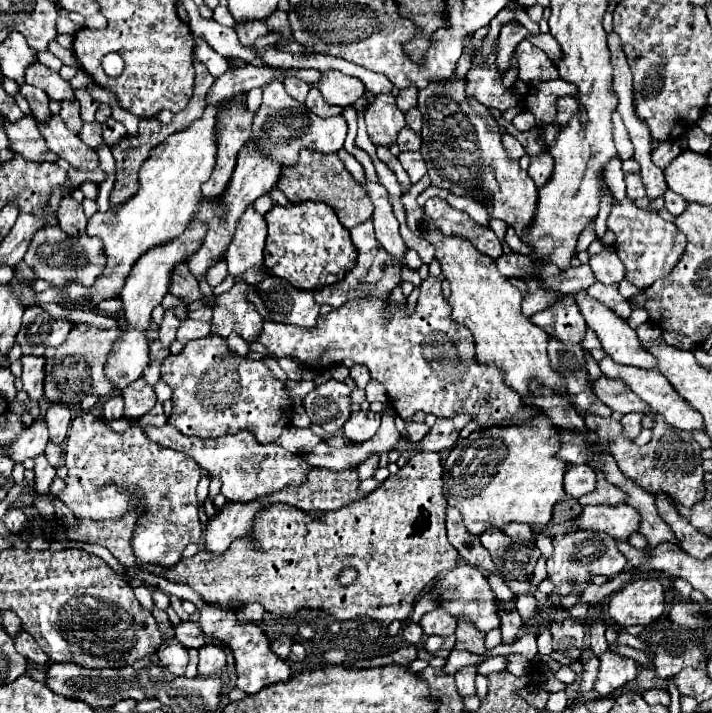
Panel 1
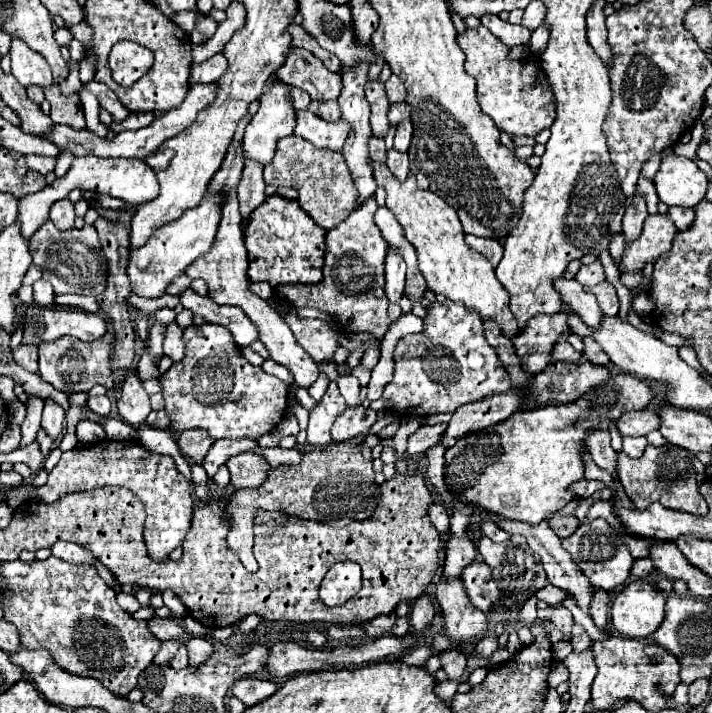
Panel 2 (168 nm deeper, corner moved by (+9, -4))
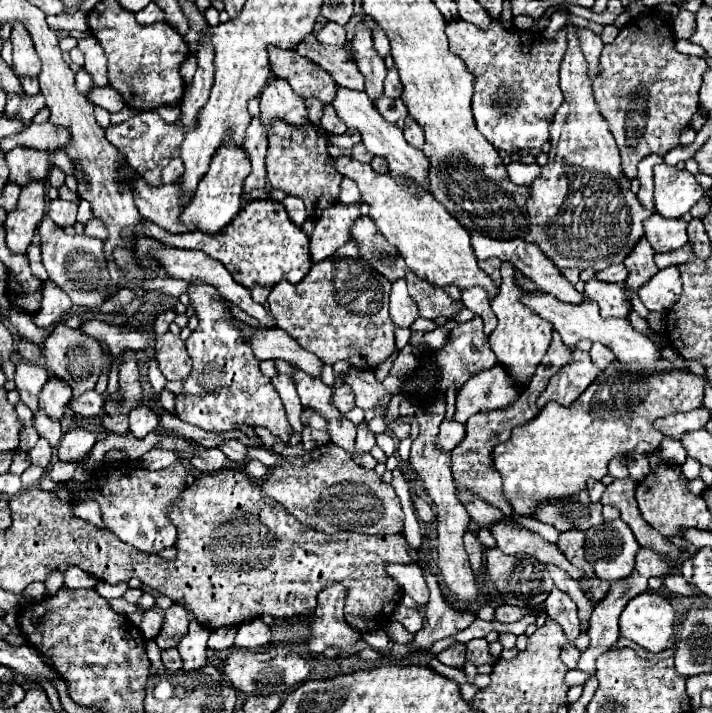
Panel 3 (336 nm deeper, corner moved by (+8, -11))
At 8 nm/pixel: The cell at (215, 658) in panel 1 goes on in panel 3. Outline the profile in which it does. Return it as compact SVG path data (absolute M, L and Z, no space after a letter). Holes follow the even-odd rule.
M198 620L190 622L188 634L178 644L178 652L182 656L184 670L198 670L198 668L202 668L206 664L208 634L210 634L210 630L204 628L204 626L200 626Z

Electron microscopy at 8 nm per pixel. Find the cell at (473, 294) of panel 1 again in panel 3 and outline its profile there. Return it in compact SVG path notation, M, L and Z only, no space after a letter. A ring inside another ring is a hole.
M340 158L334 160L334 166L342 176L352 178L362 194L362 200L370 206L370 218L376 220L376 226L384 234L384 238L396 246L400 256L404 256L404 262L408 268L418 276L428 280L434 286L450 286L454 284L460 292L480 286L486 290L488 298L494 300L500 294L500 288L492 282L492 278L478 268L478 260L472 252L470 234L458 224L456 218L452 218L442 204L434 200L432 194L424 192L416 196L414 184L398 182L390 172L378 174L372 170L370 164L360 164L352 158Z

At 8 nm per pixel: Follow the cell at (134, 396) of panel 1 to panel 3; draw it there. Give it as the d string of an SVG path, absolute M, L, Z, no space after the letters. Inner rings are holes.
M140 402L132 412L130 412L130 432L136 438L144 438L148 432L154 432L158 426L158 414L148 408L144 402Z

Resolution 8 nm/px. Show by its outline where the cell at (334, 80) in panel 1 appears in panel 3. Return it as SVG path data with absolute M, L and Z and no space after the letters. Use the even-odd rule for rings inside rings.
M268 48L268 54L274 76L286 80L300 98L318 98L324 104L332 104L338 84L322 66L298 56L296 50Z

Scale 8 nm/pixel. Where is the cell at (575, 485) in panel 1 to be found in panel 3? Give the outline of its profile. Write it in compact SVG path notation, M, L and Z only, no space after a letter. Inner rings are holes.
M588 480L586 486L588 486L588 494L590 494L592 502L598 502L602 498L604 490L606 490L606 486L602 482L598 482L598 480Z

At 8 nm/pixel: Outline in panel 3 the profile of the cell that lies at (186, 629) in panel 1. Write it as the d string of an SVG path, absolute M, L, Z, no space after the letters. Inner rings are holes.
M146 610L146 612L142 614L142 622L140 622L138 628L140 628L144 640L150 642L150 640L154 640L154 638L160 634L162 624L164 624L164 620L162 620L160 612L156 612L156 610Z

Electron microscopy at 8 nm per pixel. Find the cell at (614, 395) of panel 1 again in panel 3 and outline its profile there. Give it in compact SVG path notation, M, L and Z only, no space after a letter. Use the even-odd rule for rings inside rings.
M574 350L572 362L560 368L560 372L556 372L550 378L546 390L540 392L536 400L538 408L542 408L548 402L558 402L560 406L572 404L596 380L598 374L600 370L592 364L588 352Z

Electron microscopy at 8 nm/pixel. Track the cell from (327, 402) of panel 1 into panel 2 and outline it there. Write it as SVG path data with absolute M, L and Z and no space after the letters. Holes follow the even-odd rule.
M337 381L329 383L327 393L323 395L321 403L311 411L309 417L309 427L307 427L307 443L313 447L325 447L329 445L331 439L331 425L335 417L345 409L345 399L339 393Z

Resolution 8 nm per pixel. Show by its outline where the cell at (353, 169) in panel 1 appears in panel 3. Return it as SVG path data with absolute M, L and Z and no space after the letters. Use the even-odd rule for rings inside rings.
M348 240L342 248L338 248L330 258L316 262L312 272L300 284L280 282L272 288L268 296L268 306L272 316L276 318L278 328L284 328L302 348L320 356L326 364L334 364L338 360L348 360L354 368L374 370L384 358L388 358L394 346L394 324L388 314L388 294L390 282L384 280L380 272L376 272L368 260L364 260L358 252L356 240Z

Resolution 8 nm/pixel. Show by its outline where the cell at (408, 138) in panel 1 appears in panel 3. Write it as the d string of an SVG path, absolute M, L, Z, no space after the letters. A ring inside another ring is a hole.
M410 116L404 120L406 126L404 126L404 136L408 140L408 144L412 144L414 148L422 148L424 146L424 134L422 134L422 128L416 124L416 120L412 120Z

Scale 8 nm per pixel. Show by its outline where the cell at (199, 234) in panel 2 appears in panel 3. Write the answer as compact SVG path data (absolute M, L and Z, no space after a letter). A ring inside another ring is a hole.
M222 144L216 156L212 158L210 170L200 180L192 202L180 214L180 222L208 236L218 236L222 228L228 226L242 208L240 194L242 194L242 184L248 178L248 174L250 174L250 164L248 164L244 148L236 148L236 144Z

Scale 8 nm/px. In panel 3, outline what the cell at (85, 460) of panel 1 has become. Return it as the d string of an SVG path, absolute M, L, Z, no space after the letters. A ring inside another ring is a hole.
M118 462L114 470L88 482L64 482L56 494L66 504L96 502L102 510L102 520L120 540L132 544L146 554L158 554L164 548L176 546L178 528L168 518L168 508L182 500L186 488L186 468L178 462L164 470L146 470L134 462Z

